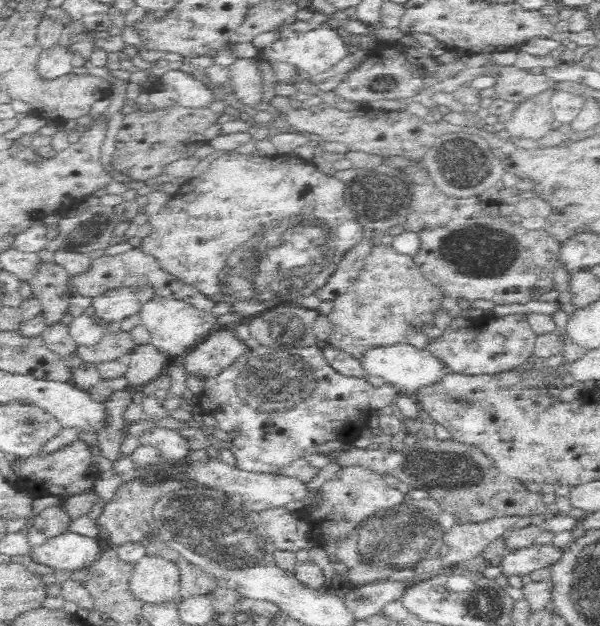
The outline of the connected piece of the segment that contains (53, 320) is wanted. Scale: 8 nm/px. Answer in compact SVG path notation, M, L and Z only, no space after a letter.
M44 263L42 271L31 283L33 297L42 303L42 320L45 327L59 324L69 312L72 294L68 290L67 274L55 263Z

